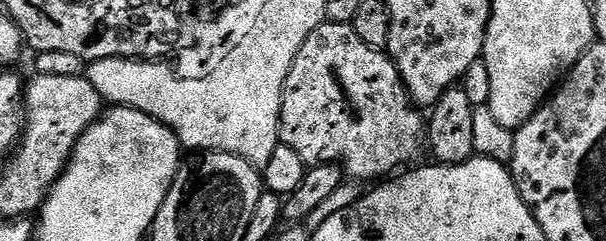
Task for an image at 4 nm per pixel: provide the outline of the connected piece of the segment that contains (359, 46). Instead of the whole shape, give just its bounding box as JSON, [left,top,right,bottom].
[279,21,427,182]

